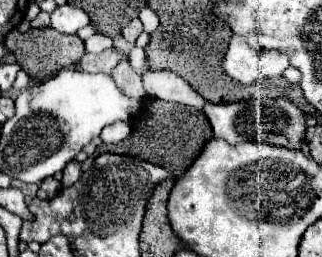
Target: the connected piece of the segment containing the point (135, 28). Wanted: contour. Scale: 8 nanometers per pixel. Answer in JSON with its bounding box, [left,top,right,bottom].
[122,19,142,43]

